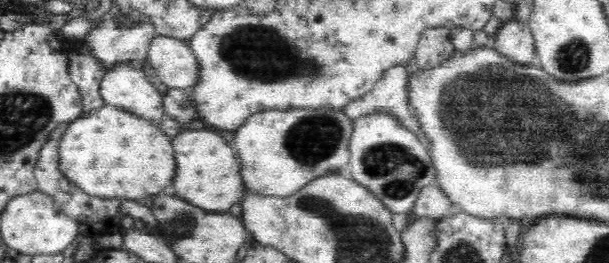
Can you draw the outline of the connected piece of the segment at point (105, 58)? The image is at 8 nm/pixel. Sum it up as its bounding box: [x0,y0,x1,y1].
[84,19,156,71]

